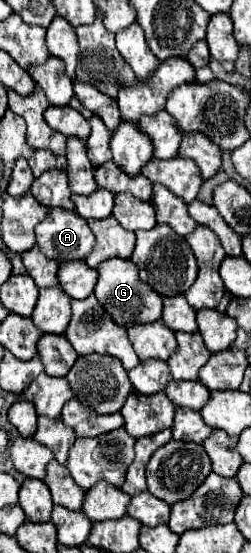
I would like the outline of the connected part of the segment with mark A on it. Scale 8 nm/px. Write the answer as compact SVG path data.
M50 209L46 219L36 227L36 245L40 247L46 257L54 259L56 263L66 263L66 261L84 261L90 249L94 247L94 233L88 227L88 223L78 217L76 211L66 211L66 209Z

